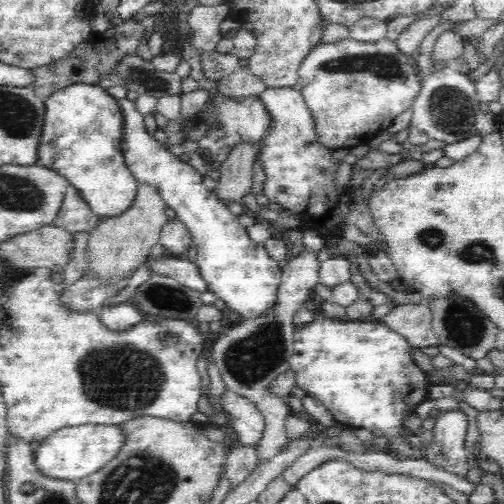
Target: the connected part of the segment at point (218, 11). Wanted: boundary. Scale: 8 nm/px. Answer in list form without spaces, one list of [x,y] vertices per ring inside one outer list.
[[[199,5],[191,10],[192,31],[196,35],[195,45],[204,52],[216,52],[217,42],[221,40],[220,23],[228,13],[225,8]]]

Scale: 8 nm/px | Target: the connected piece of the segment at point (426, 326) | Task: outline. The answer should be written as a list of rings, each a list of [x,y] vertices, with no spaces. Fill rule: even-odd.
[[[425,301],[394,306],[379,322],[402,336],[411,347],[421,349],[441,345],[438,335],[432,328],[431,320],[431,308]]]

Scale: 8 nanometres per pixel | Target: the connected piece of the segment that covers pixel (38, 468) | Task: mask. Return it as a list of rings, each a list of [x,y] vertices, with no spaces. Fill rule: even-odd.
[[[88,423],[80,426],[65,427],[50,434],[33,451],[33,464],[35,471],[43,479],[64,480],[75,484],[82,478],[98,472],[110,460],[113,460],[122,444],[123,434],[119,425],[106,426]]]

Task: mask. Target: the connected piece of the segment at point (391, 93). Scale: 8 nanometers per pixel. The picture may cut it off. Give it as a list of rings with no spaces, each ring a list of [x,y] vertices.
[[[387,37],[377,43],[346,38],[335,43],[316,44],[302,61],[298,76],[298,83],[304,85],[299,92],[312,111],[318,138],[331,151],[378,141],[394,119],[413,104],[422,87],[412,61]]]

